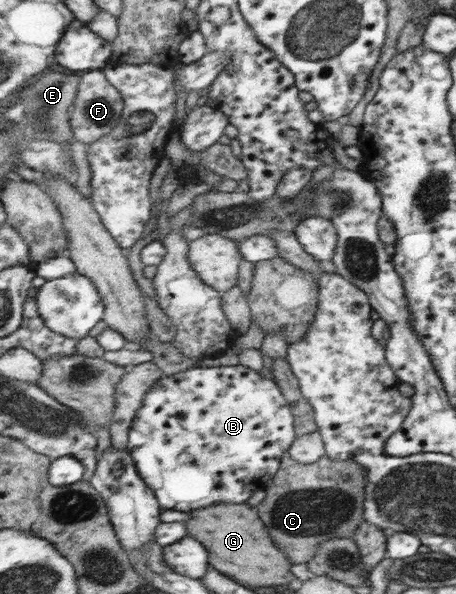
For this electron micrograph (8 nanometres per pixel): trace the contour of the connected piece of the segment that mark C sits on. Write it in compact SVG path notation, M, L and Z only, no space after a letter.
M288 450L281 459L278 472L268 483L266 499L257 507L261 520L269 528L269 535L276 545L290 558L290 562L307 563L314 558L321 544L330 538L353 538L358 527L364 521L365 488L369 486L365 467L356 460L334 460L330 456L322 456L311 464L301 464Z

